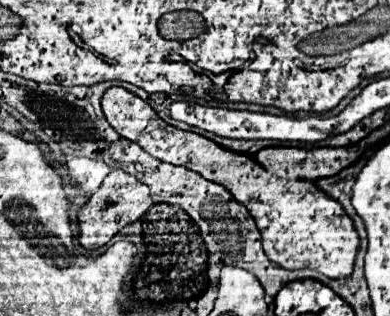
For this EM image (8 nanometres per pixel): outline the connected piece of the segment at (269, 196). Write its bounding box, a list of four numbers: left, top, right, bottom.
[101,87,359,279]

